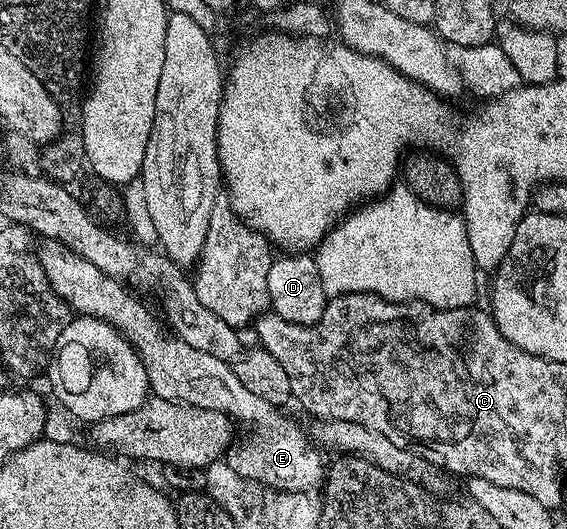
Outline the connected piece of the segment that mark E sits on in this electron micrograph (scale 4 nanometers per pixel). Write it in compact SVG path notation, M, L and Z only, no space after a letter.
M44 238L41 245L37 247L39 264L43 266L45 277L51 283L51 288L55 290L63 300L67 302L68 307L76 316L86 317L88 319L100 319L109 325L117 328L122 335L129 341L129 345L135 347L136 353L141 357L145 365L147 374L147 385L150 394L157 399L174 399L177 403L190 403L196 407L204 407L210 411L221 411L236 420L244 419L257 434L252 439L247 439L244 443L236 442L227 448L225 452L225 462L233 473L241 473L249 481L258 481L271 487L274 491L306 491L310 492L311 487L315 487L324 482L325 462L318 446L312 445L306 434L299 432L299 427L295 423L290 423L282 414L282 410L277 409L269 401L261 401L241 381L237 381L237 373L234 366L225 360L217 360L212 354L203 353L198 349L193 349L185 341L176 338L174 334L163 332L162 327L155 321L152 313L143 305L142 301L135 295L130 295L126 291L124 284L118 279L113 279L101 273L97 265L93 265L82 256L70 251L63 246L59 239Z

